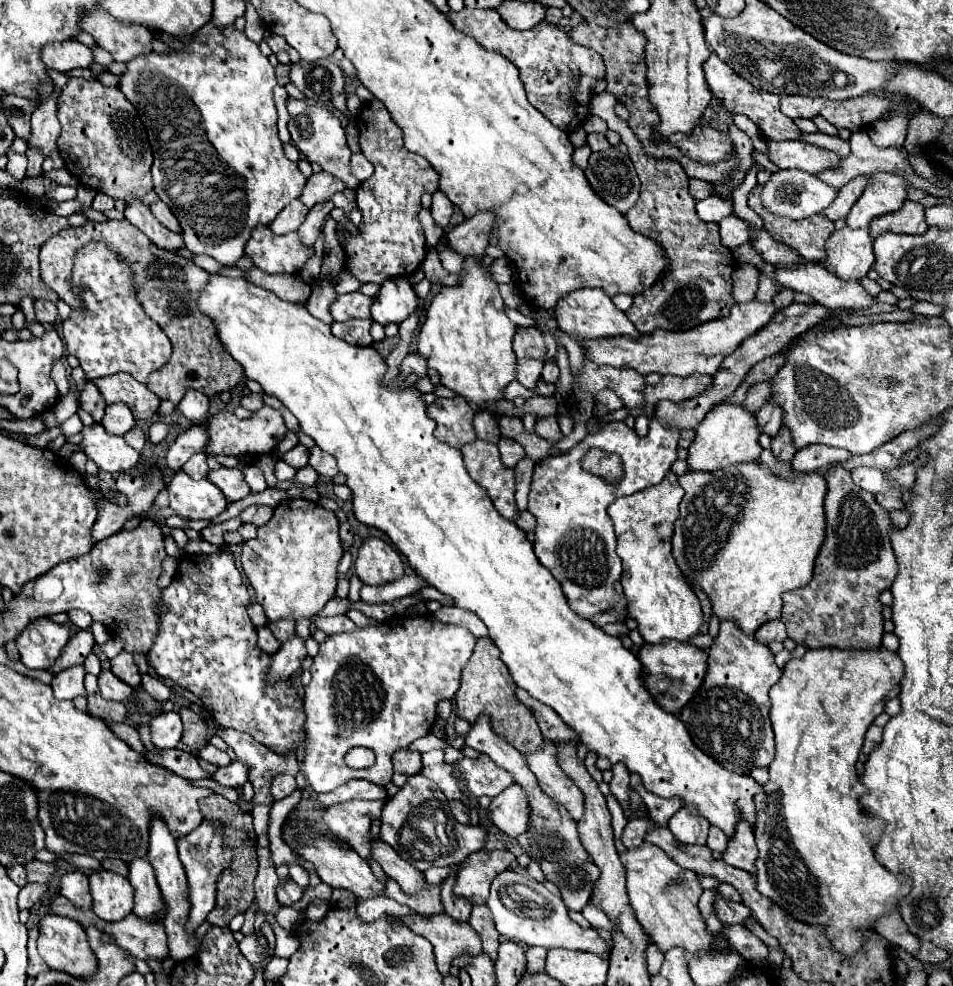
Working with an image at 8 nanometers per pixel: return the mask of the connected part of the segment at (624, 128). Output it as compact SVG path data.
M602 92L592 98L590 108L592 114L606 120L610 130L622 136L622 142L626 144L642 182L640 200L624 216L634 232L644 234L662 246L664 258L670 264L670 270L656 284L634 296L634 304L630 310L626 310L628 320L642 334L652 334L654 330L688 330L702 322L726 316L734 304L730 280L734 272L734 258L732 252L720 242L718 224L706 224L698 218L694 210L696 200L688 192L688 176L682 166L672 158L656 158L646 154L642 142L636 138L630 126L614 114L616 104L618 100L612 92Z

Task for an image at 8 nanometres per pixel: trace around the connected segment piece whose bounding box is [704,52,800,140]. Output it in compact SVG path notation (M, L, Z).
M710 52L708 60L704 62L704 72L706 72L706 80L710 90L724 100L724 106L732 112L732 114L746 114L750 120L756 120L756 124L760 126L760 132L770 138L770 140L796 140L800 130L796 128L796 124L792 122L792 118L784 116L780 112L780 96L770 94L770 92L760 92L756 90L748 80L740 78L736 72L732 72L732 68L728 64L724 64L724 60L716 58L714 52Z

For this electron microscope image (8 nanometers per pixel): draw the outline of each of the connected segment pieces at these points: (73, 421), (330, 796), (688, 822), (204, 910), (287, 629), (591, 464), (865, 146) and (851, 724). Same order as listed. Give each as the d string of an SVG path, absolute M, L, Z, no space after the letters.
M72 416L61 425L61 429L66 438L80 433L84 428L79 416Z
M350 780L332 792L318 794L320 806L326 806L326 808L336 802L348 802L348 800L386 800L386 798L388 796L382 786L376 786L364 780Z
M680 808L670 818L668 828L682 844L706 844L710 824L696 812L696 808Z
M204 820L194 832L190 832L178 840L178 854L186 868L186 878L188 878L188 900L190 900L190 914L188 914L188 922L186 922L188 934L194 934L194 930L206 920L208 912L214 908L216 880L230 862L230 852L222 848L220 838L222 838L220 828L216 824Z
M278 620L278 622L270 622L268 624L268 628L272 630L272 634L274 634L274 638L280 642L280 644L284 644L284 640L288 640L288 638L292 638L296 632L294 632L294 620Z
M590 450L584 460L582 460L582 466L602 478L606 478L608 482L616 484L620 478L622 478L622 464L620 464L620 458L618 456L610 456L606 452L600 452L600 450Z
M856 130L850 136L850 156L840 162L838 168L820 172L818 178L834 188L842 188L848 180L866 172L888 172L888 174L916 174L908 164L908 154L900 148L878 148L866 130Z
M820 648L820 650L808 650L802 658L792 658L788 662L788 670L782 670L782 678L770 688L770 720L772 720L772 728L774 728L774 736L776 736L776 758L770 764L770 780L764 786L764 798L754 798L756 802L756 846L760 850L758 860L754 862L754 878L756 878L756 890L760 894L764 894L766 898L770 898L772 902L776 902L782 910L786 910L794 920L800 920L804 924L812 924L818 926L826 932L828 940L832 942L832 948L836 948L840 954L852 958L858 954L858 950L864 946L866 934L874 932L874 924L892 912L898 912L898 902L908 894L910 890L910 878L906 874L894 874L888 872L888 868L884 868L876 858L874 858L874 850L872 844L874 840L880 836L880 824L868 816L862 814L862 806L858 802L860 796L864 796L868 792L868 788L860 782L860 776L856 772L856 762L858 756L862 752L864 746L864 736L866 730L870 728L870 724L876 720L878 714L884 712L884 706L890 698L900 694L900 680L904 676L904 666L902 660L898 658L898 654L888 652L886 648L880 650L854 650L854 652L846 652L846 650L838 650L838 648Z

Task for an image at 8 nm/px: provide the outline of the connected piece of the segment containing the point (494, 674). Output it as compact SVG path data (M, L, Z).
M478 638L474 646L474 654L464 666L460 688L456 692L456 714L466 718L468 722L474 722L480 712L488 712L492 716L494 730L504 736L516 750L522 754L534 752L544 742L542 732L538 728L538 722L534 718L534 712L522 704L516 696L516 684L506 668L506 664L500 660L500 650L492 642L492 638Z

